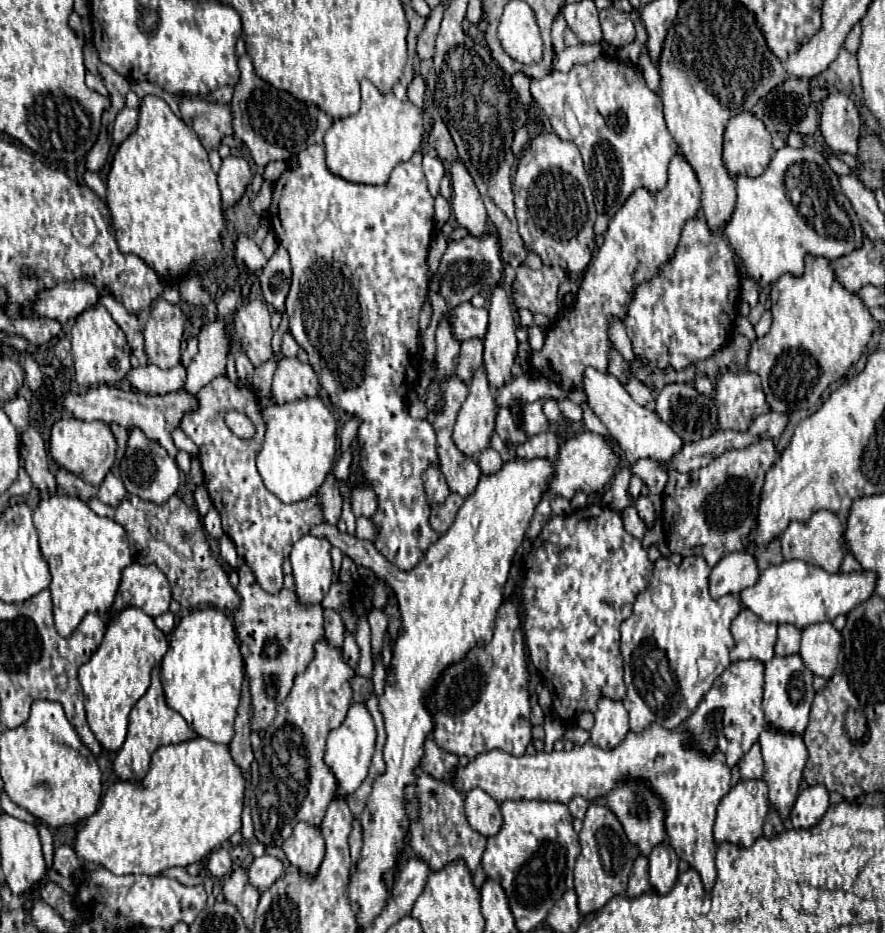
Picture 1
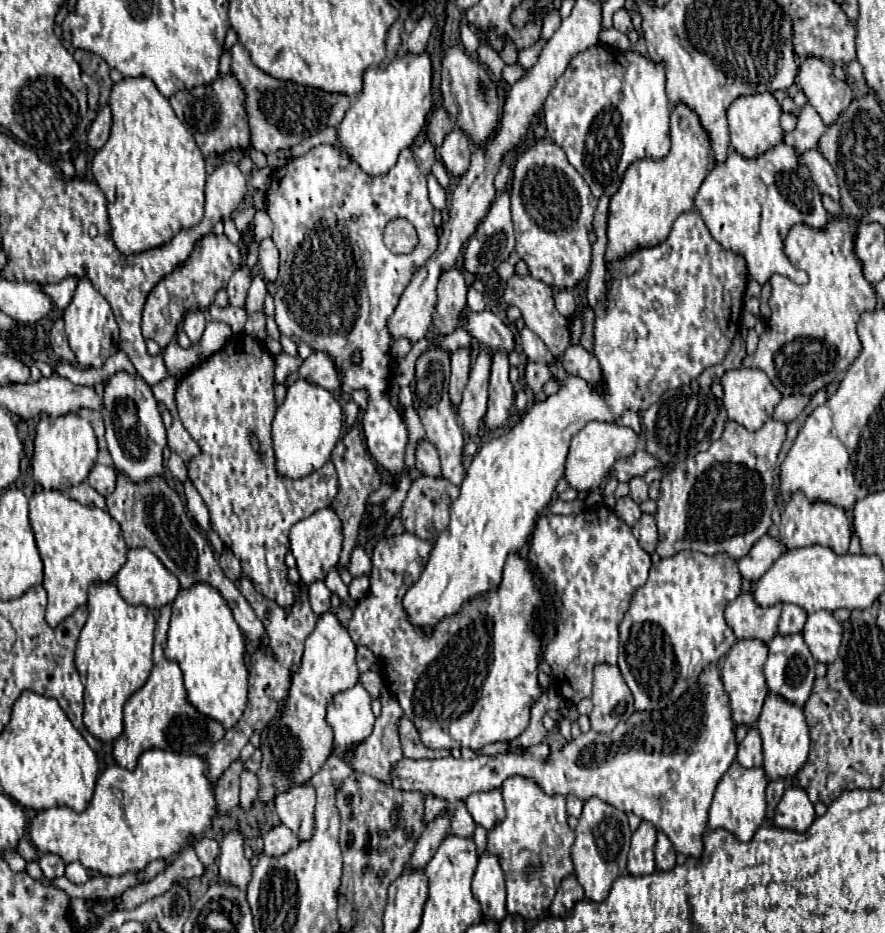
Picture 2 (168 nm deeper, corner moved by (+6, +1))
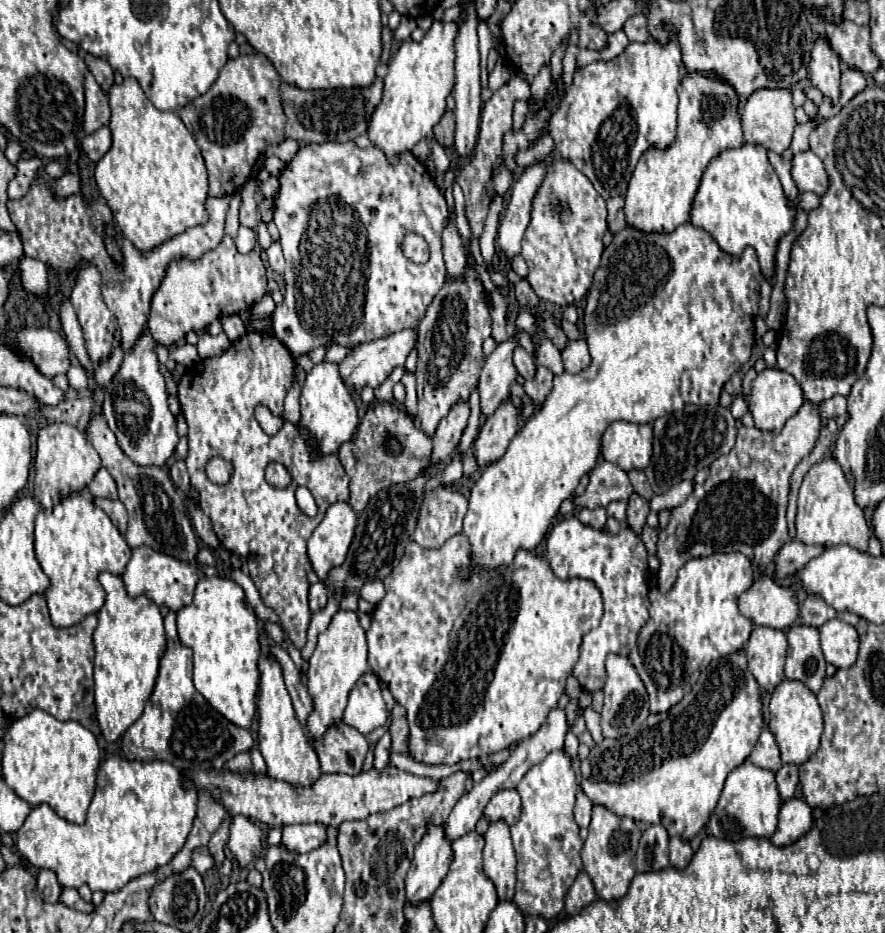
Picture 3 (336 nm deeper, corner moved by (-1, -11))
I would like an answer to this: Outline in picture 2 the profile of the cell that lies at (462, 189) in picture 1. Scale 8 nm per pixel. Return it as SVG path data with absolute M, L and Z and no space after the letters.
M451 129L451 133L445 137L441 145L439 157L451 175L465 175L465 171L469 169L471 145L465 133L461 133L461 129Z

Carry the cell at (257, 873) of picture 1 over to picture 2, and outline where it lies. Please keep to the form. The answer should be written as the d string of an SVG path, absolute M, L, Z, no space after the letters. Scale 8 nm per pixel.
M273 825L263 835L263 841L265 841L265 849L263 851L267 855L283 855L289 849L293 849L293 847L299 845L297 835L289 827L285 827L285 825Z

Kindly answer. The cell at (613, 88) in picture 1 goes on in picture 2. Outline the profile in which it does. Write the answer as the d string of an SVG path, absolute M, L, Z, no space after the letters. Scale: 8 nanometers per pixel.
M593 45L585 51L581 51L577 57L573 57L565 69L565 73L557 79L557 85L551 89L547 101L545 101L545 109L543 109L543 119L545 119L545 127L547 127L547 133L549 137L565 151L569 163L583 175L583 179L589 183L593 195L599 199L601 195L615 195L615 191L619 189L621 185L621 179L623 179L623 173L625 169L635 161L635 159L661 159L669 153L669 113L671 113L671 107L669 107L669 99L667 99L667 93L665 93L665 63L655 63L651 57L645 57L645 55L639 55L637 51L617 51L617 49L605 49L601 45Z

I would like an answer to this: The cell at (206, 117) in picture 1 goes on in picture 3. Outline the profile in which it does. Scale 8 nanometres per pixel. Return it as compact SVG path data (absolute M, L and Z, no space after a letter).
M258 53L238 55L224 65L220 77L204 95L178 111L204 155L212 197L240 191L256 159L268 145L280 141L284 113L280 113L280 101L276 101L278 87L280 77L266 57Z

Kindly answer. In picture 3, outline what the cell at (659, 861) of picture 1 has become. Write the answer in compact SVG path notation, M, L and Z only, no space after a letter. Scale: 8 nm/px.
M680 837L670 839L670 865L674 869L684 869L692 859L692 849L690 843L680 841Z

